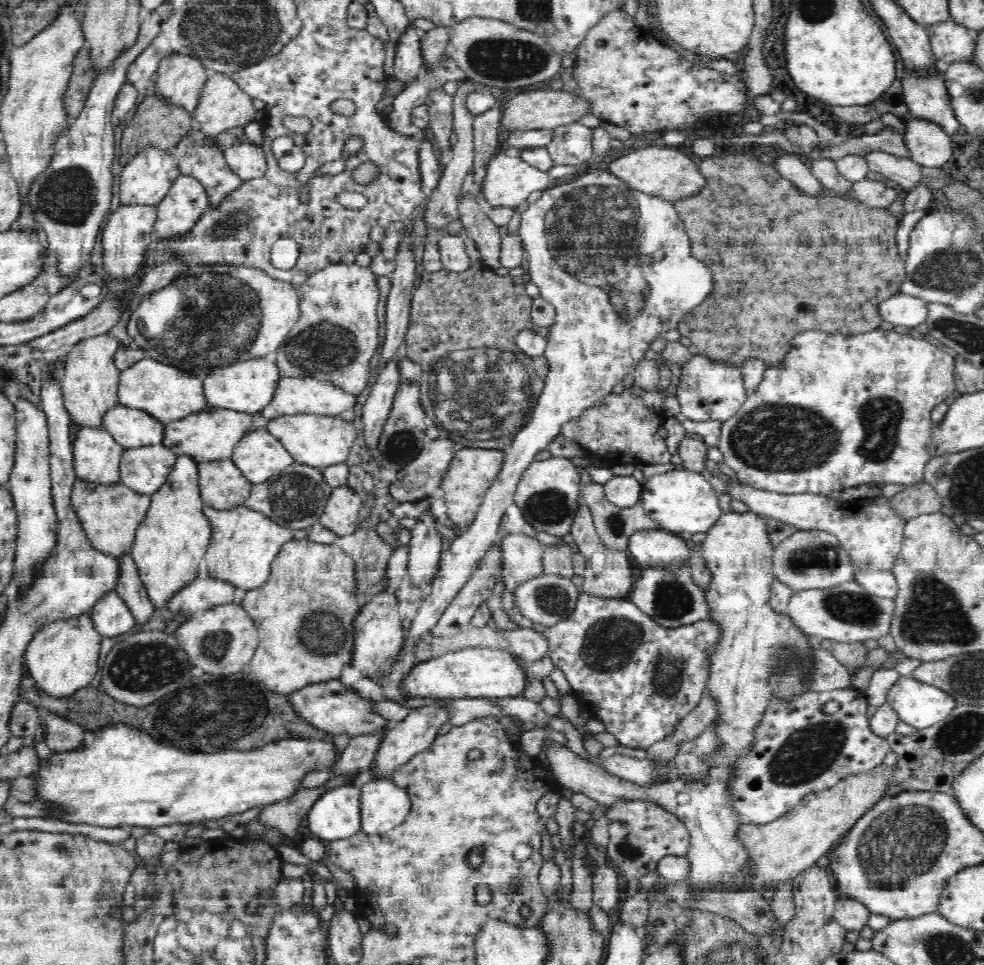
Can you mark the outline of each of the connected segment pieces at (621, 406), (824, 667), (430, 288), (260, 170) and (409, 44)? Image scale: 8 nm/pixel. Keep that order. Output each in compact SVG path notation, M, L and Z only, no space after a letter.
M634 383L629 388L625 388L620 394L610 393L603 396L593 407L582 411L578 418L574 418L562 425L561 433L567 439L578 443L586 452L590 452L593 458L597 458L605 466L614 466L616 464L635 464L642 462L652 465L668 464L672 455L666 447L666 441L658 435L660 428L660 418L638 418L638 416L656 416L660 414L664 398L667 391L664 391L658 385L655 389L643 389Z
M813 650L814 672L810 676L811 692L828 692L846 689L850 685L850 672L827 650Z
M483 262L471 264L465 272L449 272L448 270L440 270L440 272L422 272L420 276L420 286L414 289L411 300L410 325L406 332L406 356L408 359L420 364L422 374L418 380L420 387L420 405L424 409L427 418L432 419L436 427L443 432L443 436L451 439L455 444L455 450L462 448L481 448L508 451L518 430L520 430L531 418L531 411L538 400L544 384L546 382L546 374L550 370L547 360L544 356L532 357L522 352L515 344L516 336L523 331L531 329L542 335L544 339L550 335L551 327L542 328L533 324L530 317L531 304L533 298L526 294L524 289L524 281L522 277L514 276L496 276L494 269L487 266Z
M241 140L223 151L229 167L243 180L263 177L267 162L262 145Z
M415 27L406 28L406 32L400 36L396 44L396 54L394 54L394 74L393 78L404 82L405 86L414 84L418 78L422 64L420 38L415 33Z

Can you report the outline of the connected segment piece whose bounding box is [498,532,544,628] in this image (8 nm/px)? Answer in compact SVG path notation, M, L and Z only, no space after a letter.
M523 532L508 533L498 538L499 549L501 554L500 578L504 581L504 592L502 592L501 606L502 610L511 618L512 622L518 627L532 628L533 620L520 612L519 606L515 605L513 599L513 590L524 581L530 580L544 573L542 548L544 540L540 536L529 537Z

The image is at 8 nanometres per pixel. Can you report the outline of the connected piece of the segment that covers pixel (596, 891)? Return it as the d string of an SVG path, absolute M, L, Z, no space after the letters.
M608 862L595 871L592 876L593 906L599 906L606 914L613 912L620 901L620 876L617 869Z

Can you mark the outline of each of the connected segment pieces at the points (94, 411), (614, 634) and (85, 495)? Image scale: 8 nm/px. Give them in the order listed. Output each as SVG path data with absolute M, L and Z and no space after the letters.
M103 333L101 336L87 337L79 341L68 352L60 383L64 406L74 424L100 426L103 424L104 414L118 405L121 370L116 368L113 356L119 348L117 338Z
M580 591L572 614L547 626L543 635L548 641L548 658L565 674L571 693L586 717L603 722L606 731L618 740L618 745L646 751L652 744L670 737L674 728L678 728L678 722L697 708L708 684L710 650L720 632L722 627L710 619L666 628L655 623L629 597L604 598Z
M77 480L72 490L71 505L76 511L81 527L87 534L91 545L100 552L120 557L131 551L139 524L146 518L151 502L149 493L134 492L134 489L118 484L94 484Z

